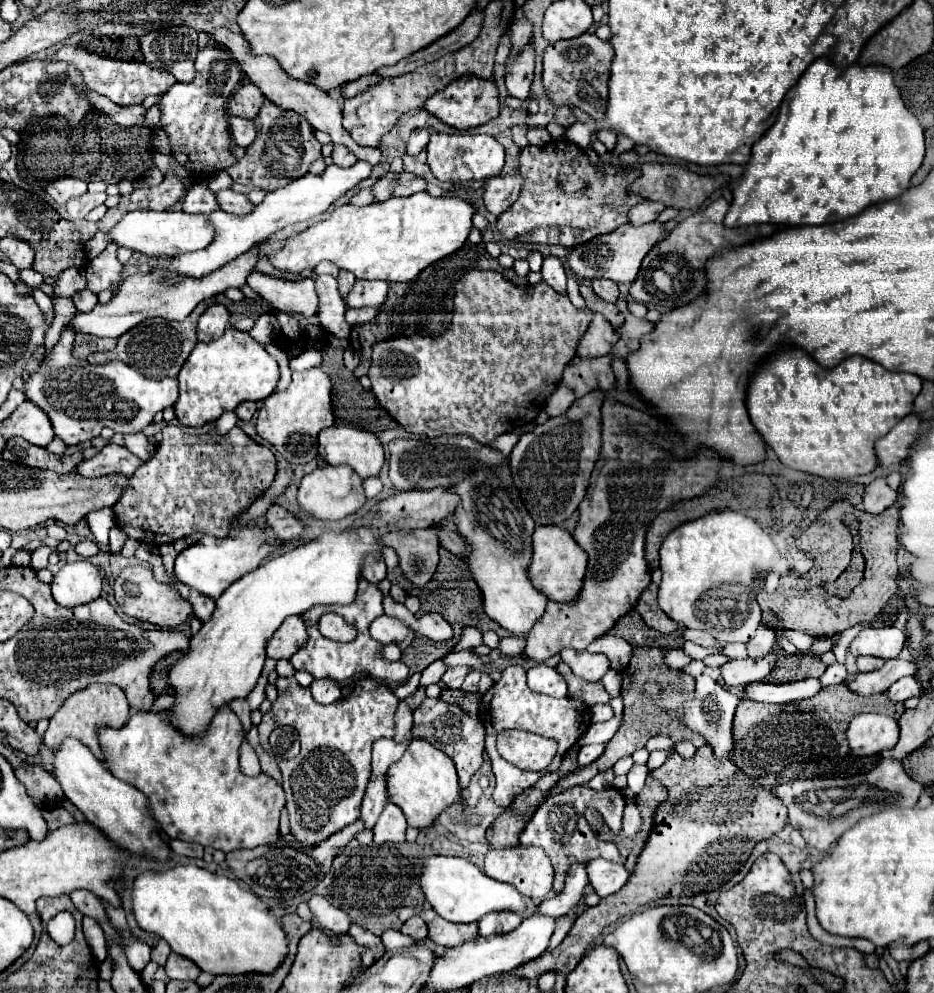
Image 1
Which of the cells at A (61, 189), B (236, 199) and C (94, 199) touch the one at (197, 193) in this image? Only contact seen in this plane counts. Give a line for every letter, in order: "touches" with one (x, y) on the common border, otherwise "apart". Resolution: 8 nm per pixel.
A: apart
B: touches (217, 201)
C: apart

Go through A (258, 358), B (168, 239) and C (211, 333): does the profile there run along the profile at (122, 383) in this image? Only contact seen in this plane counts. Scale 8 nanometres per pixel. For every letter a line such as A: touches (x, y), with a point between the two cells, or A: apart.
A: touches (178, 390)
B: apart
C: apart

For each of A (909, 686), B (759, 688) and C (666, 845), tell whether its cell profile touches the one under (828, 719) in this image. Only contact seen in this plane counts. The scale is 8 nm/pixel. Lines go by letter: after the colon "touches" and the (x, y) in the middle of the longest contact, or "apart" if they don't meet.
A: touches (893, 700)
B: touches (784, 703)
C: touches (742, 770)

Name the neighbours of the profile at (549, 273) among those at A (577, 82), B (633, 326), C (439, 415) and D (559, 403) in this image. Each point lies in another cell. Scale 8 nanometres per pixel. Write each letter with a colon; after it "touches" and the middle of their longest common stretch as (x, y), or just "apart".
A: apart
B: apart
C: touches (553, 288)
D: apart

